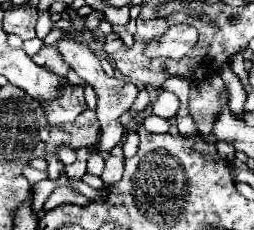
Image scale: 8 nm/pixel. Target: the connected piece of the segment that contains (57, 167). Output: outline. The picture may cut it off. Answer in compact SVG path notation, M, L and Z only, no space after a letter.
M51 156L47 162L49 162L49 168L47 168L49 178L51 180L59 180L65 174L65 164L57 156Z

